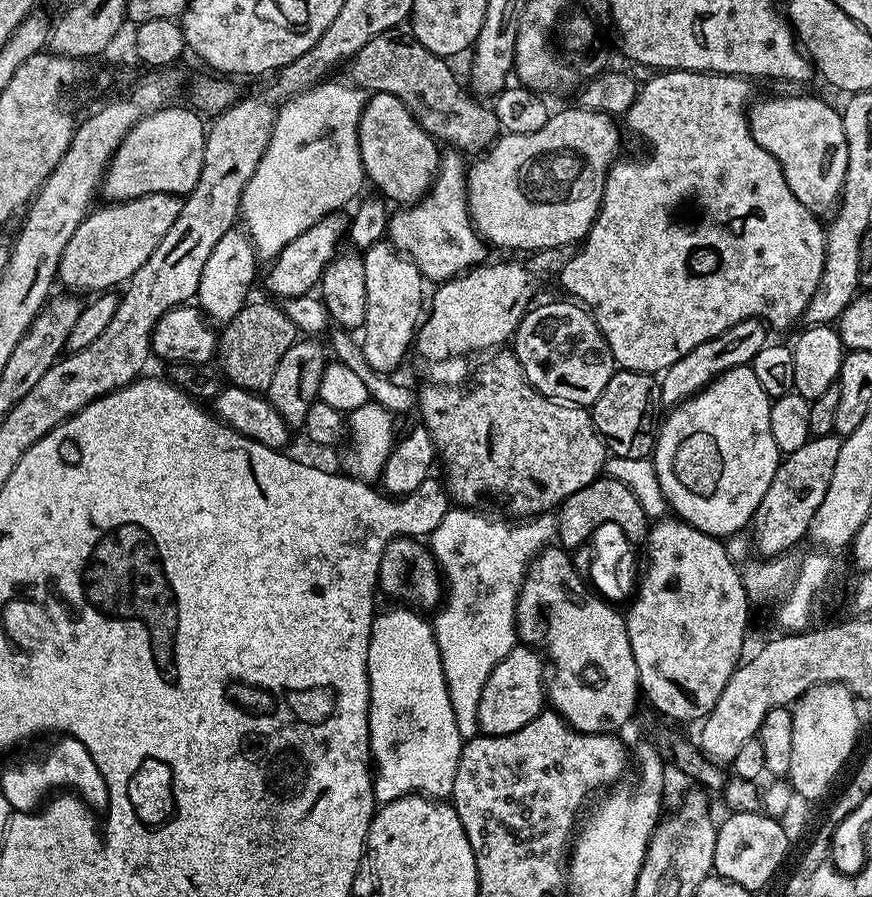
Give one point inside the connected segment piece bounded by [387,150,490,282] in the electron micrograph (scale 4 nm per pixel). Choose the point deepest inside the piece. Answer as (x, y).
(436, 233)

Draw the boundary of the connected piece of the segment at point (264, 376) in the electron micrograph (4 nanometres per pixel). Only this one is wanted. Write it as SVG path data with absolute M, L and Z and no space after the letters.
M249 302L242 310L238 310L238 314L234 314L230 323L223 325L219 333L218 367L229 385L251 392L267 393L282 354L286 354L286 350L290 350L297 339L294 322L290 322L279 303Z

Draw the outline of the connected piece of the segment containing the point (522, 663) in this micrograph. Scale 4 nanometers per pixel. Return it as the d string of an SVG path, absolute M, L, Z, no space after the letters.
M517 646L494 666L494 670L490 670L490 678L486 678L486 686L482 686L482 698L478 698L478 726L486 736L514 734L545 708L545 661L535 647Z

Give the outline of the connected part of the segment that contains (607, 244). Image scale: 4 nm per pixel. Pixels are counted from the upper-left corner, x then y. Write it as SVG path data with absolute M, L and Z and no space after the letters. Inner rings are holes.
M660 70L649 76L652 77L645 84L643 81L639 85L634 102L626 114L629 130L649 144L648 157L645 160L621 159L608 169L600 212L594 218L588 235L575 249L577 252L573 251L564 263L564 269L558 273L558 281L573 301L579 302L592 313L600 333L610 346L613 361L621 369L660 374L664 369L674 366L674 362L678 362L682 354L690 354L694 346L702 346L702 342L734 326L734 322L755 318L767 322L775 329L774 327L788 328L795 320L799 321L810 298L814 298L814 290L818 290L818 282L822 278L826 232L818 217L806 210L806 206L802 206L798 198L794 198L790 186L786 186L786 174L782 174L782 166L778 166L774 154L766 154L766 150L762 150L762 146L754 142L754 134L748 129L752 88L745 77L727 76L725 72L687 70Z

